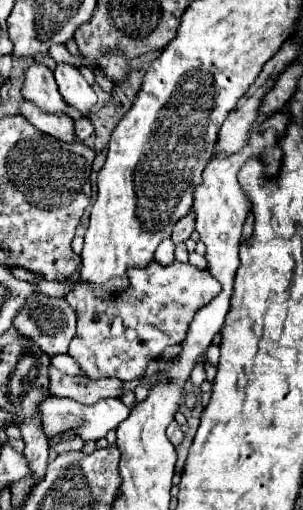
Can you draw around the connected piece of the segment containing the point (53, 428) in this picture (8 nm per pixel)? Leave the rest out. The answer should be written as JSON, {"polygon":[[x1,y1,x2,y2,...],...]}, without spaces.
{"polygon":[[54,395,40,401,38,411,40,411,40,421,42,421,44,435,48,439,54,439,54,437,58,437,62,433,74,431,82,441,98,441,98,439,102,439,110,429,116,429,130,413,130,409,120,399,104,399,104,401,94,403,94,405,82,405,78,401,62,399,62,397,54,397]]}

